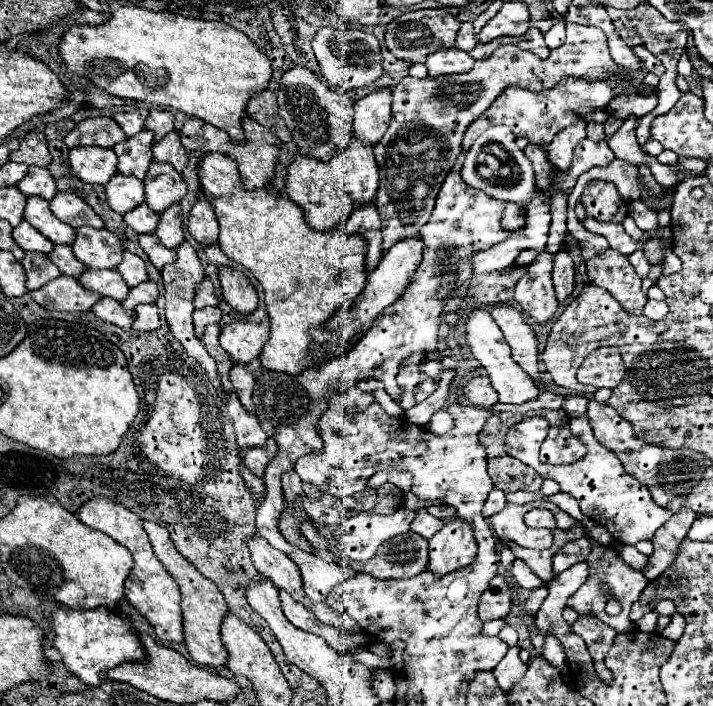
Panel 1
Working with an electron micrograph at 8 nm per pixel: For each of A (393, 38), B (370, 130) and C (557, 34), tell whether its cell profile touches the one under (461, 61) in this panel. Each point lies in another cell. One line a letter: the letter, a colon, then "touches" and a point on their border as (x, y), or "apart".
A: touches (437, 49)
B: apart
C: apart

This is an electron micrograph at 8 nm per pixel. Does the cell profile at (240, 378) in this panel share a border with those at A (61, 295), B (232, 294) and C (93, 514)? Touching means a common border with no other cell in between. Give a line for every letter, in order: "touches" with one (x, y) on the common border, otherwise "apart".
A: apart
B: apart
C: apart

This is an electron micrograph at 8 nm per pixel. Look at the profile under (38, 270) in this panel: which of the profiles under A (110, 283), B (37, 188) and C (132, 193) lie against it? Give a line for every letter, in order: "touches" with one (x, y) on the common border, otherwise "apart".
A: apart
B: apart
C: apart

